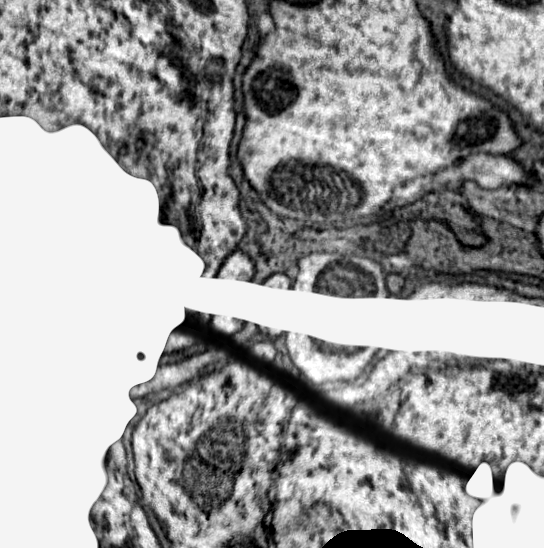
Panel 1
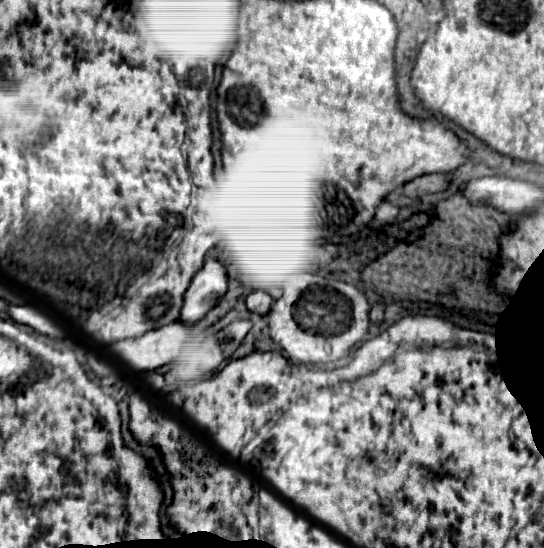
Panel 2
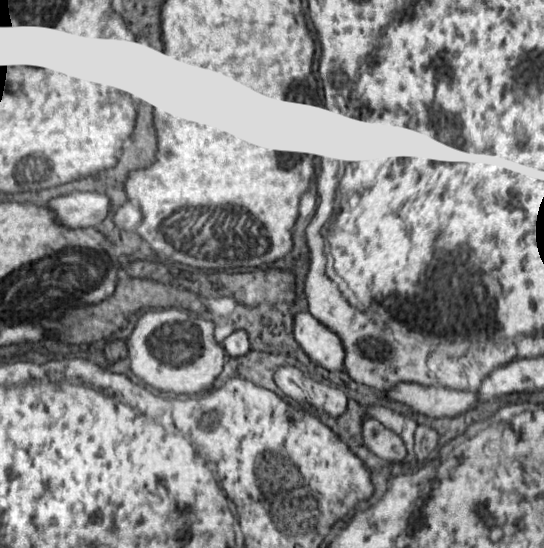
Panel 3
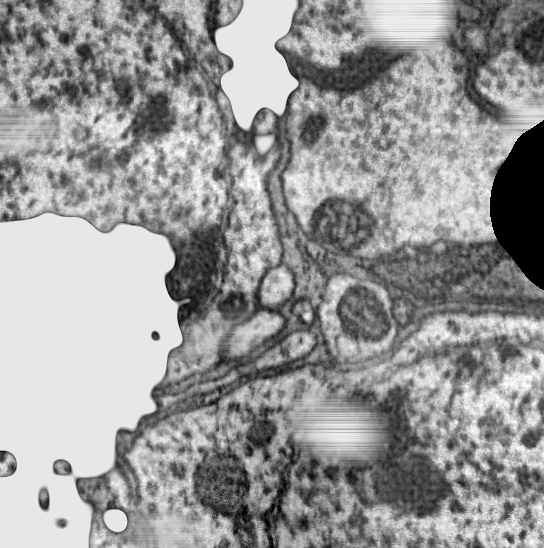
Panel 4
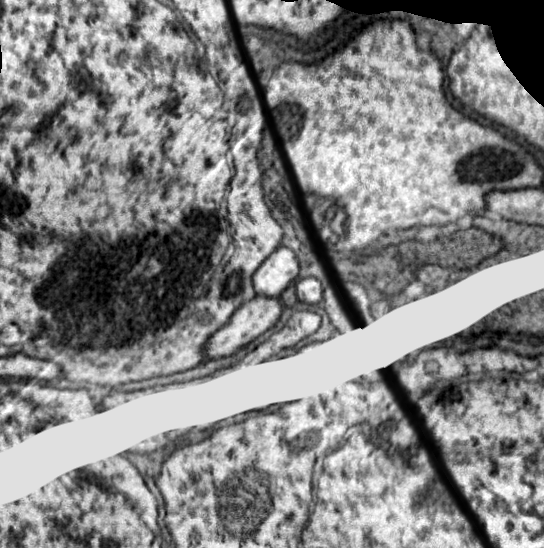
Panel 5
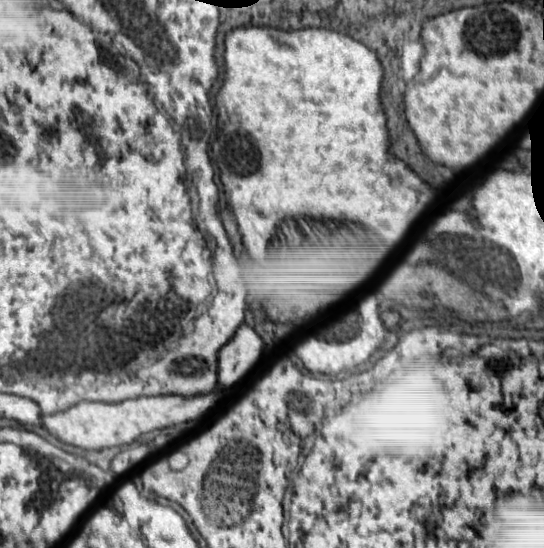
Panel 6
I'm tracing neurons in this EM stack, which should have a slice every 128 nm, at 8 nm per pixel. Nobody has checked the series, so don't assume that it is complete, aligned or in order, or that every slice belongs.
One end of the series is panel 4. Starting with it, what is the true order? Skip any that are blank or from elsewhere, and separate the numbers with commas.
4, 5, 1, 2, 6, 3

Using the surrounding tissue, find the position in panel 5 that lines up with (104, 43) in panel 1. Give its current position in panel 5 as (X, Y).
(126, 73)

